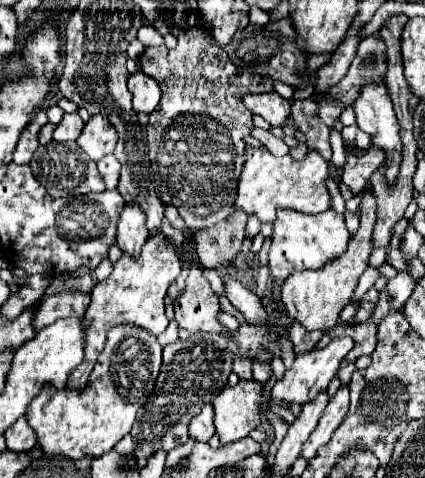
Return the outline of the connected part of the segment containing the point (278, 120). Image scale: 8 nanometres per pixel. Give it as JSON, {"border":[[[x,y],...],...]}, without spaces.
{"border":[[[277,92],[267,94],[249,94],[243,98],[243,104],[257,116],[265,118],[271,126],[285,128],[291,114],[291,102],[281,98]]]}

